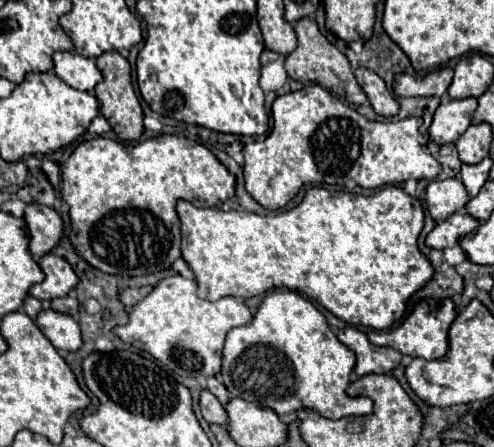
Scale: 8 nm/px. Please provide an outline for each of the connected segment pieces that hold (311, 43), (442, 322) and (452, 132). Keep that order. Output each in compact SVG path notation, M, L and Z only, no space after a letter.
M304 17L304 19L300 19L300 21L296 23L294 29L298 29L298 47L296 47L290 55L286 55L284 67L286 67L286 71L288 71L288 77L292 77L294 81L302 81L302 83L306 83L306 81L318 83L318 85L326 87L328 91L344 97L344 99L346 99L348 103L352 103L352 105L362 105L364 101L368 101L366 93L362 91L362 87L358 85L358 81L356 81L356 77L354 77L354 71L352 71L352 67L350 67L350 61L346 59L344 53L340 53L340 51L320 33L316 19Z
M426 299L420 301L414 311L394 329L388 331L370 331L368 339L374 345L386 345L398 349L402 355L422 357L422 359L440 359L448 353L448 329L458 315L458 307L452 299Z
M476 97L466 99L446 99L440 103L440 107L434 113L432 125L430 125L430 137L438 145L446 145L456 141L472 123L472 113L478 107Z

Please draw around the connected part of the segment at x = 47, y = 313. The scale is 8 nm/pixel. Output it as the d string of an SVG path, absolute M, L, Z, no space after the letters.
M46 307L36 317L36 325L52 341L52 345L58 351L70 353L70 351L78 351L84 345L80 325L70 315L64 315L64 313L58 313L58 311Z

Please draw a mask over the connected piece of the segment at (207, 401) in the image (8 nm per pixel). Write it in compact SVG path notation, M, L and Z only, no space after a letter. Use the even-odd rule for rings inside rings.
M204 389L202 395L200 395L200 409L202 409L202 415L208 423L218 423L222 427L228 425L226 409L222 407L222 403L208 389Z

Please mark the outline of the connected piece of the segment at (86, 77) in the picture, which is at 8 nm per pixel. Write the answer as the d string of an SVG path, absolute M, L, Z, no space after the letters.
M58 51L54 55L54 71L64 83L80 91L92 91L102 81L96 61L82 57L76 51Z

